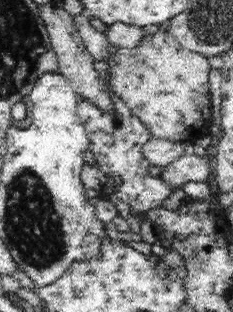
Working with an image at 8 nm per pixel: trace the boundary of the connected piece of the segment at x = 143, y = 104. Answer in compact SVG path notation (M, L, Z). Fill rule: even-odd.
M166 26L156 33L142 35L134 47L118 48L108 57L108 63L106 85L148 128L152 138L186 143L209 134L212 117L209 58L184 49Z

